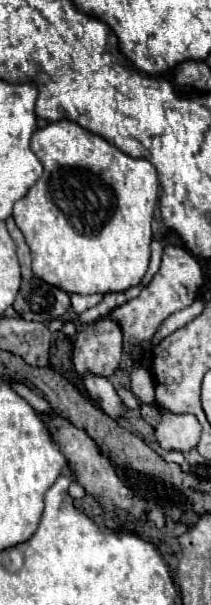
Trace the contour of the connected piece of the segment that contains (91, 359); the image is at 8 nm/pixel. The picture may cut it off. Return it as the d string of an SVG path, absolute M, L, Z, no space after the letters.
M99 319L77 335L73 363L77 375L111 377L121 363L121 329L111 319Z

